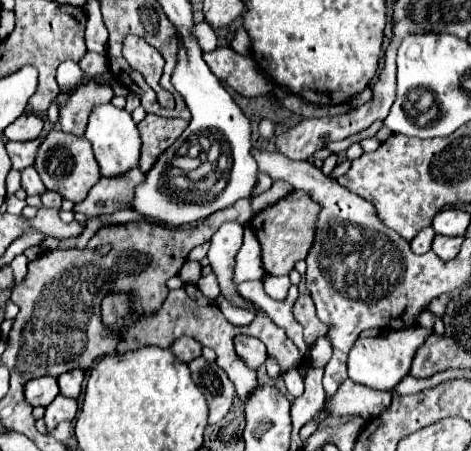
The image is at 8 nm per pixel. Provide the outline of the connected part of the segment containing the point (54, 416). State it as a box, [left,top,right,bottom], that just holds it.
[45,395,77,431]

